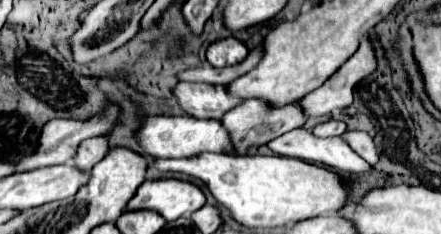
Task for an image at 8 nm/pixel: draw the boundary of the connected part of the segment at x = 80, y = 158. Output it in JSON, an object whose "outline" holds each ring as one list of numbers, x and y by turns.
{"outline":[[92,137,80,143,78,155,72,163,76,167,82,167,84,171,90,171,106,153,108,153,108,137]]}

